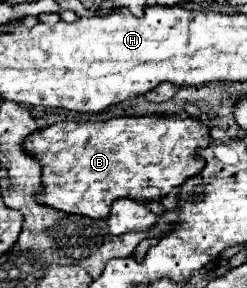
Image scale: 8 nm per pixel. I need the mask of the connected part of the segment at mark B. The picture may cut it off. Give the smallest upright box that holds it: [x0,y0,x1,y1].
[24,116,210,218]

